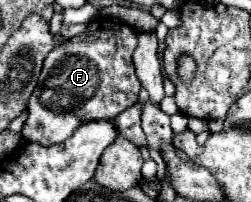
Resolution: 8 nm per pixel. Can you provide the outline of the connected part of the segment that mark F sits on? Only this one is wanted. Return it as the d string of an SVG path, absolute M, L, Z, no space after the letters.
M98 18L88 24L84 34L54 48L46 56L38 84L30 96L22 138L42 146L60 144L72 136L80 124L104 118L114 120L128 104L134 104L142 88L132 68L136 44L138 34L132 32L128 24Z

